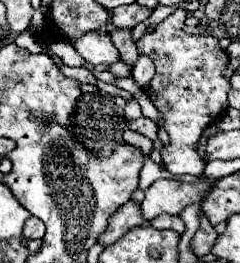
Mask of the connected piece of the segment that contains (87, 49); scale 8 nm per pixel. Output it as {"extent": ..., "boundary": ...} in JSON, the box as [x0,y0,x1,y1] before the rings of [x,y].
{"extent":[73,31,119,65],"boundary":[[[89,31],[73,41],[75,51],[89,63],[99,65],[107,63],[111,65],[115,59],[119,59],[117,49],[113,47],[113,41],[109,35],[99,35],[99,31]]]}

